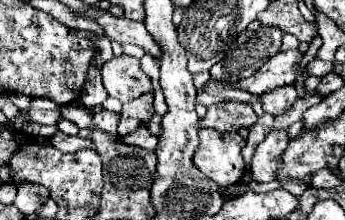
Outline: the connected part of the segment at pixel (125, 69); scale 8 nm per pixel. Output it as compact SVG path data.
M120 55L102 65L102 83L110 97L120 99L122 103L132 101L144 93L152 91L150 77L140 71L140 61L136 57Z

